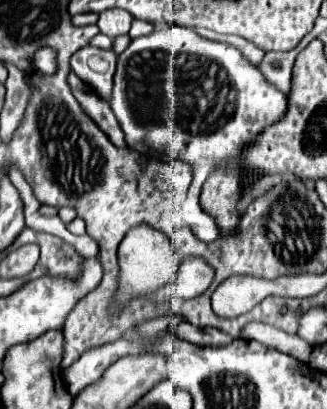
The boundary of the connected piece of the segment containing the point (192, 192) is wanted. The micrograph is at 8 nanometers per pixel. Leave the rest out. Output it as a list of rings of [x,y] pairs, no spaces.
[[[164,26],[148,36],[134,38],[130,46],[118,56],[110,106],[126,134],[128,148],[138,152],[138,144],[146,144],[192,168],[194,182],[190,184],[185,200],[178,204],[178,222],[180,228],[188,228],[198,240],[208,244],[214,242],[220,234],[218,228],[214,228],[214,218],[208,218],[208,214],[200,208],[199,198],[206,174],[214,170],[214,162],[218,162],[218,158],[230,158],[230,154],[234,154],[242,142],[250,142],[250,138],[254,138],[262,126],[270,126],[280,120],[286,112],[286,96],[272,88],[262,78],[260,70],[246,62],[246,58],[242,58],[242,54],[238,54],[238,50],[232,46],[198,38],[192,28]]]

